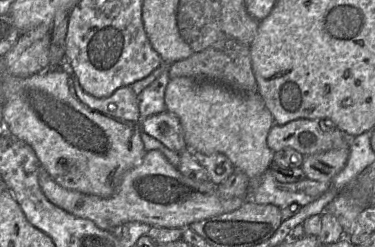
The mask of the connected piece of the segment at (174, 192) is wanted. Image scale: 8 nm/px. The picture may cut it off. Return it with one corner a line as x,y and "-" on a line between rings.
158,150
147,151
142,161
121,177
115,192
108,198
64,188
42,166
39,184
50,202
76,217
93,221
107,231
128,222
141,222
151,227
187,228
194,222
235,211
249,200
249,197
223,199
216,190
217,185
185,177

